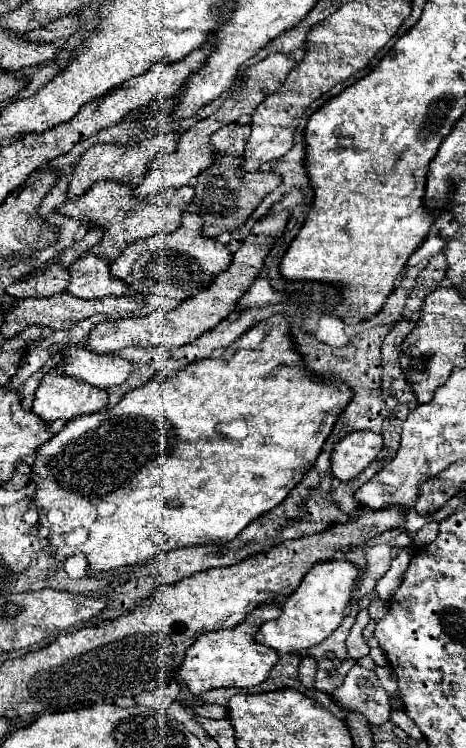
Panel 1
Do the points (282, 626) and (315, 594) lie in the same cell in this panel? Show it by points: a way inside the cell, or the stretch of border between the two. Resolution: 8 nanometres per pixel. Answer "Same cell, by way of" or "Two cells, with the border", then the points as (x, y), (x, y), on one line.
Same cell, by way of (308, 623)

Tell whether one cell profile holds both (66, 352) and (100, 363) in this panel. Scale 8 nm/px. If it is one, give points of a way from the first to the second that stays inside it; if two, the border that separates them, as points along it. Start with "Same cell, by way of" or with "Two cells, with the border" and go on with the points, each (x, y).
Same cell, by way of (83, 359)

